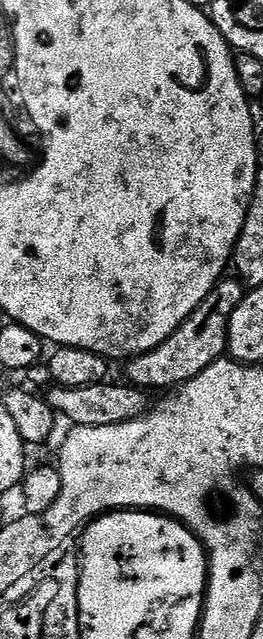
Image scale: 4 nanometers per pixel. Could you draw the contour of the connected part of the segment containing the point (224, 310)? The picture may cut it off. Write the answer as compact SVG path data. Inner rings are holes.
M231 277L217 282L210 296L206 296L206 300L198 304L196 311L165 342L158 344L158 348L148 354L139 354L137 358L127 359L125 366L128 367L125 368L124 374L131 385L138 386L145 392L168 392L193 380L215 361L225 357L230 320L238 304L242 304L246 293L245 283Z

